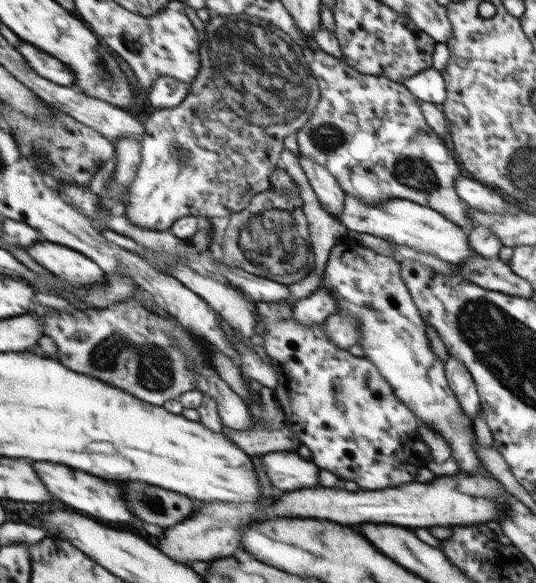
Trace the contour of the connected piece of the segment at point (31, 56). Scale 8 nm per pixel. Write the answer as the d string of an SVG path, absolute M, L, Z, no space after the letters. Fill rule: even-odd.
M22 41L18 49L39 75L63 86L77 86L77 76L74 71L71 71L70 67L67 67L67 64L61 62L59 58L27 41Z

